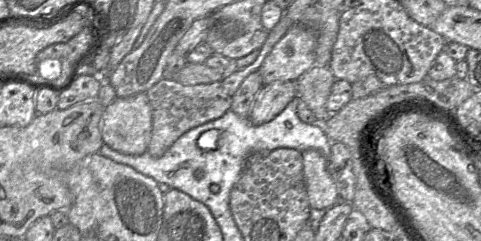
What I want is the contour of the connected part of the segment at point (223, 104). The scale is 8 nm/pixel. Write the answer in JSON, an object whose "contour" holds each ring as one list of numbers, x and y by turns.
{"contour":[[284,17,268,31,267,38,259,48,259,54,250,65,230,72,224,78,207,84,185,85,175,78,162,78,146,92,152,109,152,133,148,153,161,157,172,144,188,130,217,119,226,113,232,103,232,97,242,81,252,72,257,71,265,57,278,40,288,31]]}

